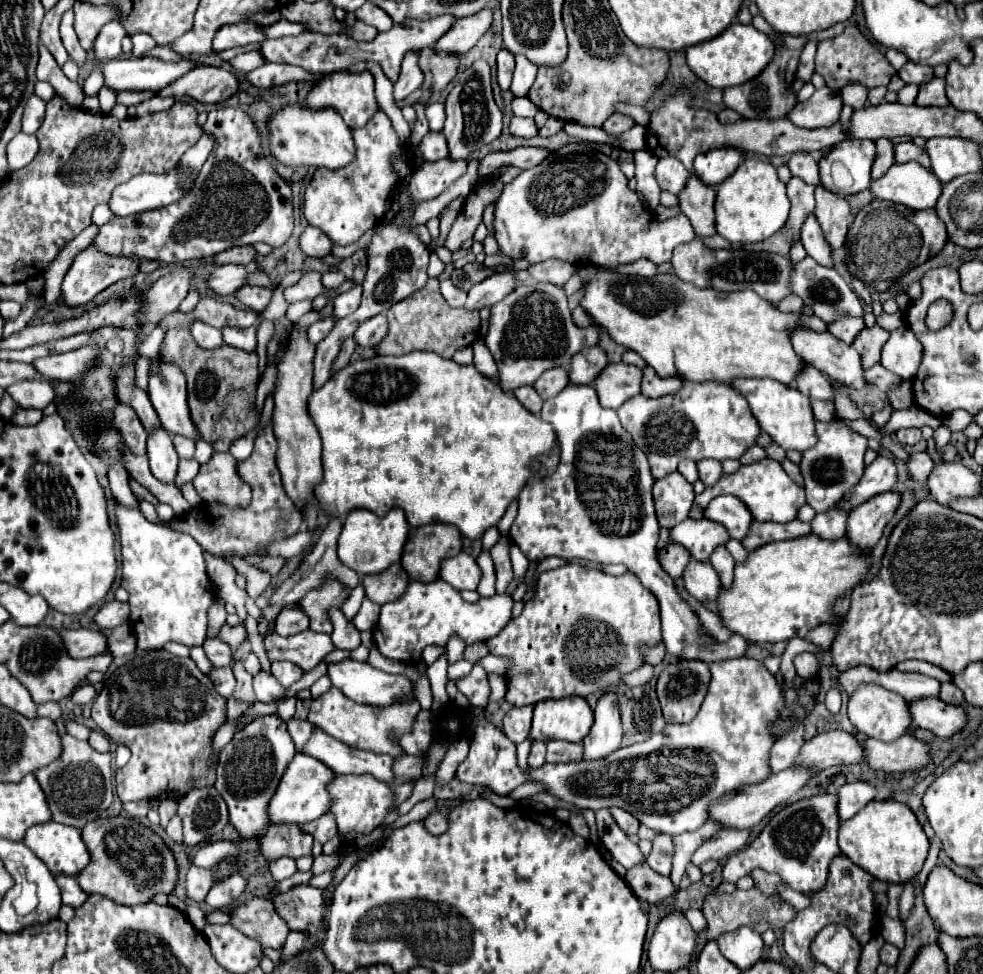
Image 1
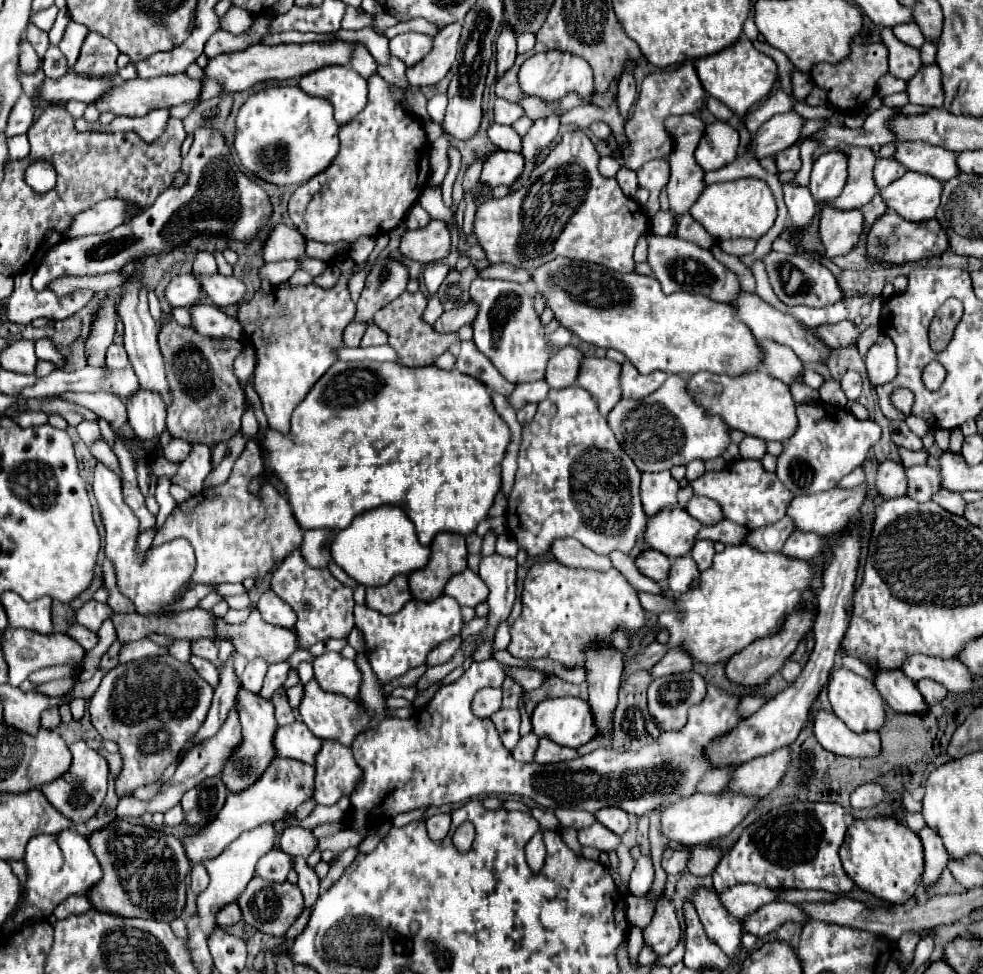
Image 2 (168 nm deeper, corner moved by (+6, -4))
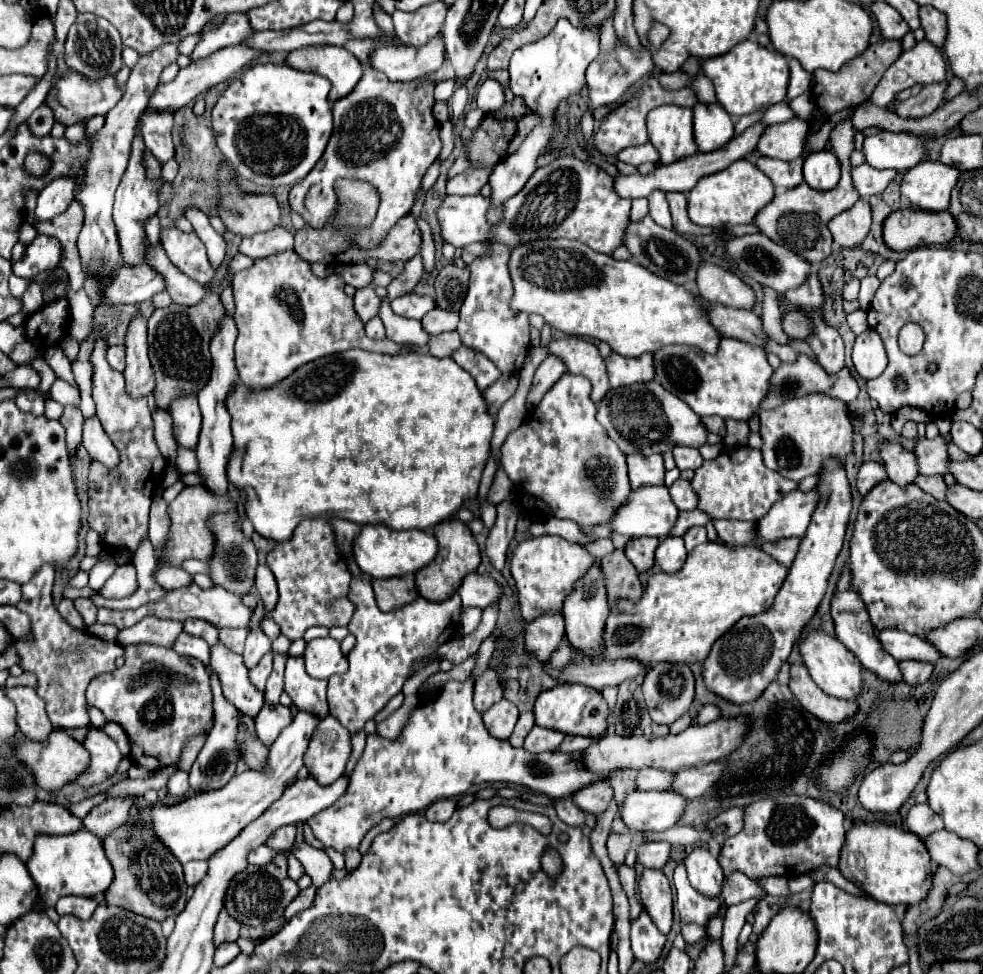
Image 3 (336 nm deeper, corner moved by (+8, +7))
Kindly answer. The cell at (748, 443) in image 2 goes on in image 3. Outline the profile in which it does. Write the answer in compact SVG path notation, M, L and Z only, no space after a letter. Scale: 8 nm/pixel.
M726 419L724 443L728 447L744 447L744 445L748 445L748 435L750 435L750 427L748 427L746 421Z

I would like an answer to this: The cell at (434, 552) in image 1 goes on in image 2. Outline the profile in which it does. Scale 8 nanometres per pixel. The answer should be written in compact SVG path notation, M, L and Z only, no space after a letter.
M442 532L432 542L430 564L424 570L416 570L408 576L410 592L414 600L432 602L444 594L446 582L466 570L466 542L462 534Z

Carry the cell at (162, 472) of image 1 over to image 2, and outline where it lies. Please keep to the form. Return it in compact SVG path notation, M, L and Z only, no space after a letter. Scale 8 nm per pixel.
M142 390L126 400L128 422L138 438L142 440L158 440L160 432L166 428L166 404L154 390Z

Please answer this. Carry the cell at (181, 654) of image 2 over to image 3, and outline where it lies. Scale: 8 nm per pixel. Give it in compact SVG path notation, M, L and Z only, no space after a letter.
M144 617L136 625L120 631L118 643L122 643L122 645L152 643L158 647L172 647L180 633L182 633L182 623L156 619L156 617Z

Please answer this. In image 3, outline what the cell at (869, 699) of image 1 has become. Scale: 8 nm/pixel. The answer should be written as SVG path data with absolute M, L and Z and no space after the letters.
M820 631L810 633L810 637L800 645L800 653L804 659L804 665L810 671L810 677L814 679L814 683L826 691L826 695L836 697L836 699L850 699L856 701L862 695L862 667L860 661L854 659L854 655L836 639L836 637L828 637Z

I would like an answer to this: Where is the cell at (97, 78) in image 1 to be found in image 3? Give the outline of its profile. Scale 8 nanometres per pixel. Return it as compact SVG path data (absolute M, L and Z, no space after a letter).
M42 103L28 119L30 123L30 129L34 135L42 137L42 135L48 135L52 125L54 125L54 111L50 111L50 107L46 103Z

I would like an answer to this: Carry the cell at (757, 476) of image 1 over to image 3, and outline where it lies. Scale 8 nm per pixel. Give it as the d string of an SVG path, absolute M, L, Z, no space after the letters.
M752 447L724 449L722 455L718 455L716 459L704 461L702 467L696 469L696 475L690 483L700 499L698 509L712 515L712 519L746 519L746 521L762 519L778 499L782 499L786 493L798 487L790 479L784 479L776 471L768 469L762 461L762 451Z

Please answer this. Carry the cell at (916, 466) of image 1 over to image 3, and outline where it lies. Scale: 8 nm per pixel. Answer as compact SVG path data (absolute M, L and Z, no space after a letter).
M868 461L868 463L864 463L864 465L860 467L860 471L858 471L858 477L856 477L858 491L860 491L862 495L866 495L874 485L878 485L878 483L882 483L882 481L886 481L886 479L888 479L888 473L886 473L884 465L878 463L878 461Z

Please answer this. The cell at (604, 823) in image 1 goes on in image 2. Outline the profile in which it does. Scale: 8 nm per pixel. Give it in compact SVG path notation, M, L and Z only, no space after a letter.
M594 822L590 828L578 830L578 842L582 846L594 846L602 852L610 852L610 850L616 850L616 846L620 844L620 838L608 828L604 828L600 822Z

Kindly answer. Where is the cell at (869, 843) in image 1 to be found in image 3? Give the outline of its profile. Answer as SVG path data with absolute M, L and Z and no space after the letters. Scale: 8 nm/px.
M854 823L842 847L840 873L886 905L914 905L922 901L932 887L930 853L924 841L892 823Z

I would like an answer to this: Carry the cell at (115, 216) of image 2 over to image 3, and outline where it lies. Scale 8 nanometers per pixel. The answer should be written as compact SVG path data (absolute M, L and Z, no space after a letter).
M76 201L70 203L70 207L64 213L60 213L56 219L50 219L44 223L34 223L34 227L42 235L52 235L52 237L60 239L66 247L68 261L80 261L78 249L76 249L78 233L84 227L84 207L80 207L80 203L76 203Z

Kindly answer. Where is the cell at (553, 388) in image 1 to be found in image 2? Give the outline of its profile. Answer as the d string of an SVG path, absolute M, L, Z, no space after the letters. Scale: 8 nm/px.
M544 380L538 382L528 382L528 384L516 384L514 392L508 396L508 402L514 410L520 410L522 406L530 402L542 402L548 394L548 384Z

